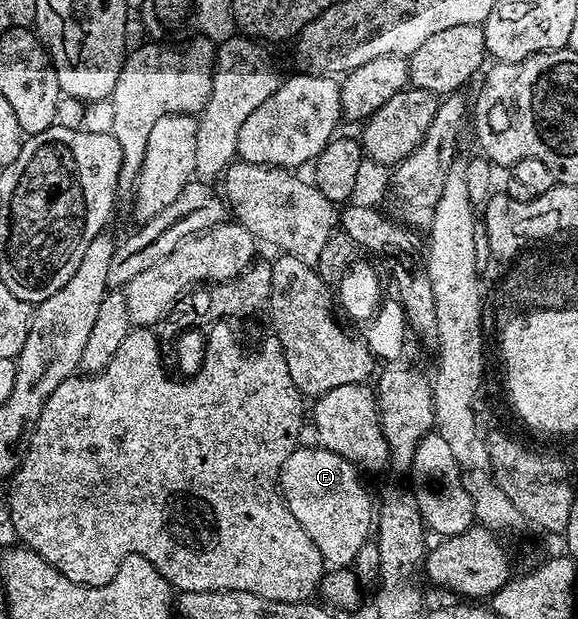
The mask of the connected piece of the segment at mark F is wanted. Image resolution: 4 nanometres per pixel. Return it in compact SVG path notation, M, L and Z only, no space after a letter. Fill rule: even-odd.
M317 446L299 447L281 466L279 490L289 511L320 549L323 562L336 569L351 566L372 535L376 511L362 478L357 464Z

